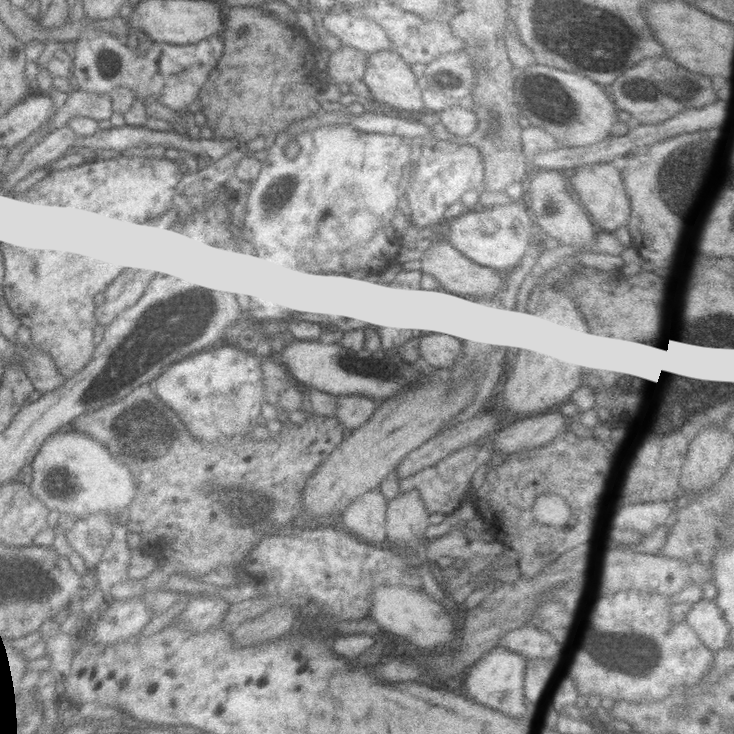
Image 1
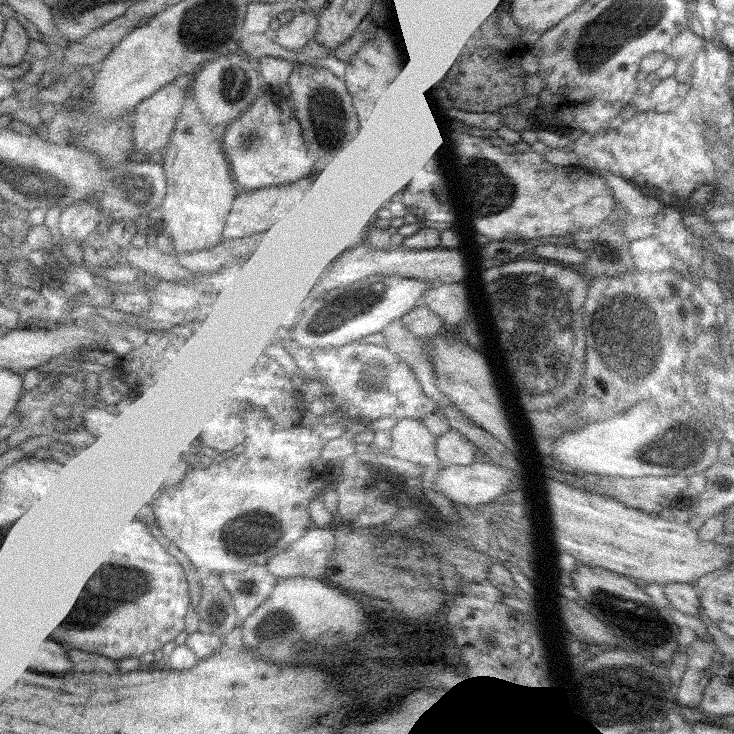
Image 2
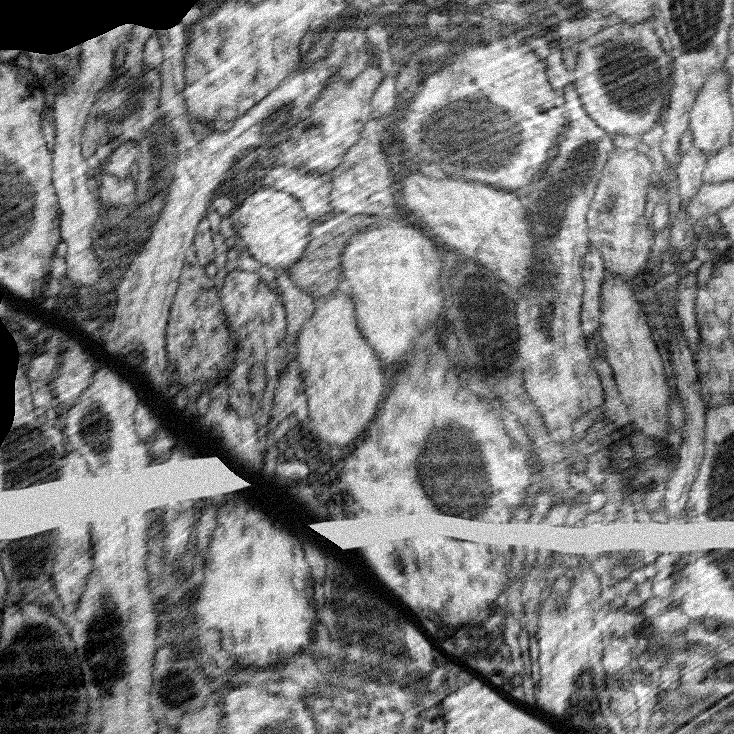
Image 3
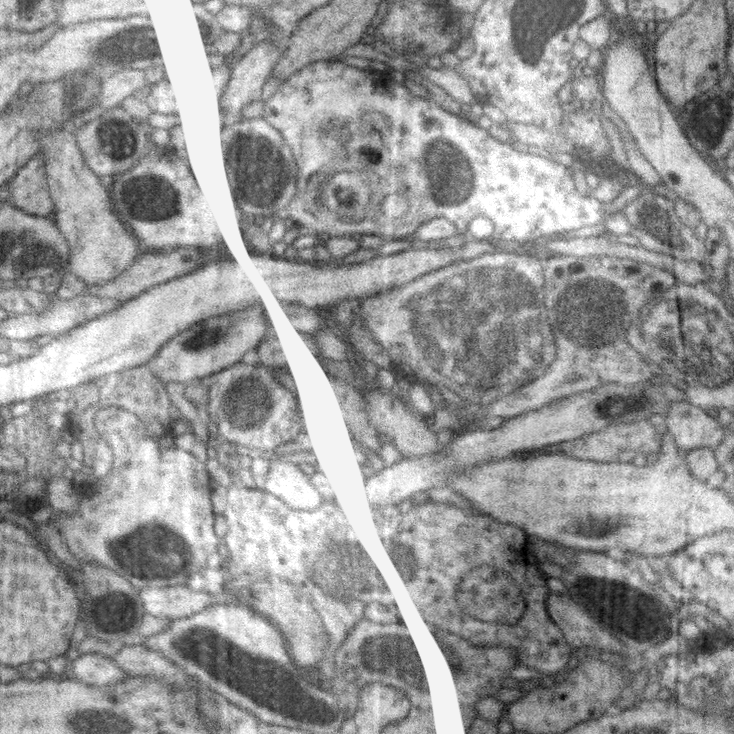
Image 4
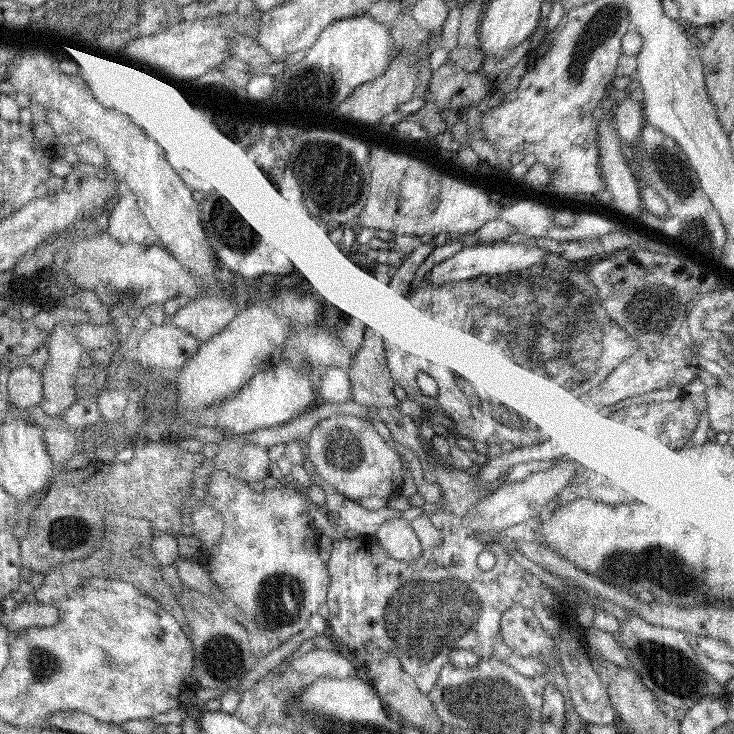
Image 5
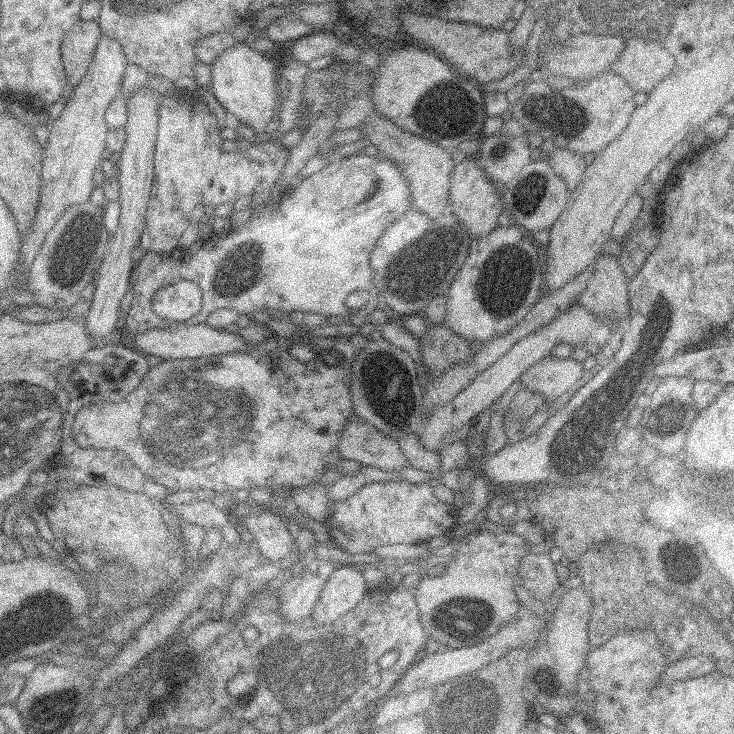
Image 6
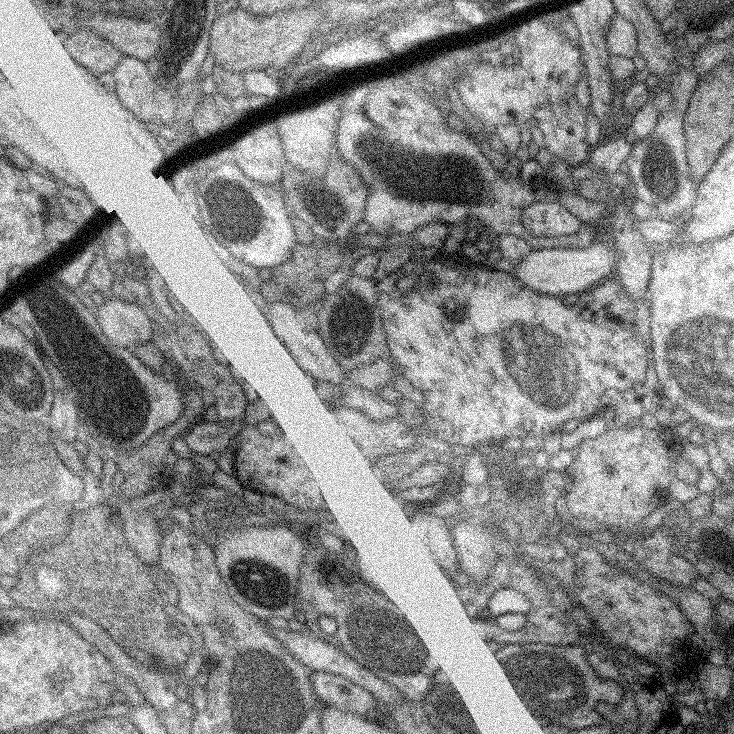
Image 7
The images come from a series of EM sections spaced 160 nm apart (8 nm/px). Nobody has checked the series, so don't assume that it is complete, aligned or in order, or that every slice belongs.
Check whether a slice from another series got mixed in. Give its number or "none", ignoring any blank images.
3

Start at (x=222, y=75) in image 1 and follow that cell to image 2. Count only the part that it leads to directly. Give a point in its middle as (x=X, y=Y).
(x=481, y=83)

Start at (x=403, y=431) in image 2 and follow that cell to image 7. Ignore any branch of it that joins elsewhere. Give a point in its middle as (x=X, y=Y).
(x=426, y=534)

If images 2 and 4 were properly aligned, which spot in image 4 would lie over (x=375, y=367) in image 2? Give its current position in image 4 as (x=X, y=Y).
(x=244, y=392)

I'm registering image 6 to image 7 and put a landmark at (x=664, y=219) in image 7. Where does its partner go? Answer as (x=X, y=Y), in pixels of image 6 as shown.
(x=68, y=298)

